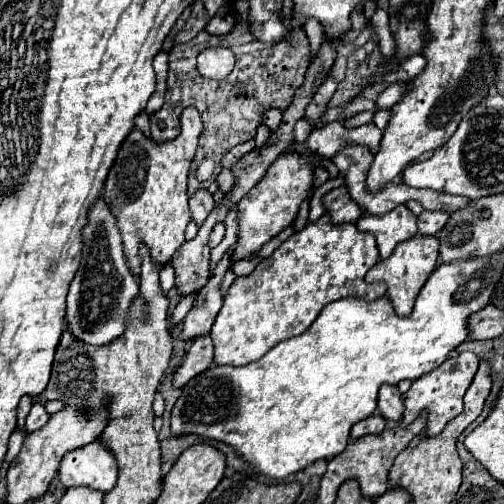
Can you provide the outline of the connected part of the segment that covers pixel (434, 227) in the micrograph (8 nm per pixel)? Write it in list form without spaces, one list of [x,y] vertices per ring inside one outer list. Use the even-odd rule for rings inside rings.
[[[424,210],[420,216],[418,216],[418,232],[424,234],[424,236],[434,236],[448,220],[448,214],[446,212],[428,212]]]

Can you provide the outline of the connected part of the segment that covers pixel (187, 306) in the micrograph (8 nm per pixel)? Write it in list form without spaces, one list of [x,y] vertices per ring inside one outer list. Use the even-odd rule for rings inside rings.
[[[199,292],[196,294],[188,295],[180,300],[179,304],[176,306],[171,316],[172,326],[179,324],[183,321],[183,319],[186,317],[186,315],[188,314],[188,312],[191,310],[192,306],[194,305],[194,302],[198,294]]]

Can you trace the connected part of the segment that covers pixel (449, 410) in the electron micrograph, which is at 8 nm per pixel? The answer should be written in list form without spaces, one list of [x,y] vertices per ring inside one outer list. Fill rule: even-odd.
[[[462,352],[456,356],[450,356],[438,370],[422,374],[418,380],[414,380],[410,390],[404,394],[406,412],[404,412],[404,418],[400,420],[400,424],[410,424],[424,408],[428,408],[430,418],[428,418],[426,434],[428,436],[440,434],[442,428],[446,426],[446,422],[450,422],[454,416],[458,416],[462,412],[462,408],[464,408],[462,398],[464,398],[468,386],[472,384],[472,378],[478,370],[478,362],[480,362],[480,358],[474,352]]]

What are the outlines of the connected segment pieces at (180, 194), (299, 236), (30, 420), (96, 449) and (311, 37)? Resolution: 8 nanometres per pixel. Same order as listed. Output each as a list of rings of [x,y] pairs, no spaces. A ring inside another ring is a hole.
[[[186,108],[180,116],[182,132],[176,140],[156,144],[144,138],[144,134],[136,128],[124,140],[118,158],[108,174],[104,188],[104,202],[116,218],[118,230],[122,234],[124,258],[130,272],[138,278],[138,268],[142,266],[142,258],[138,254],[140,244],[150,248],[150,256],[158,268],[166,266],[178,248],[186,242],[184,230],[190,222],[188,210],[188,172],[190,162],[194,160],[198,136],[202,132],[202,118],[196,108]]]
[[[322,214],[316,222],[310,222],[304,230],[292,234],[286,242],[282,242],[270,258],[262,260],[254,268],[250,276],[234,280],[228,294],[224,296],[224,306],[218,312],[210,332],[216,364],[244,366],[248,362],[256,362],[278,342],[306,332],[326,304],[346,296],[366,298],[370,286],[364,282],[364,276],[378,262],[378,258],[376,240],[372,234],[360,232],[354,224],[332,224],[330,216]]]
[[[34,402],[32,410],[30,410],[28,418],[26,418],[26,430],[34,432],[34,430],[42,428],[48,422],[48,418],[50,418],[50,414],[46,412],[46,408],[40,402]]]
[[[94,440],[92,444],[68,452],[68,456],[64,456],[60,462],[58,474],[66,488],[88,486],[110,492],[116,484],[116,460],[104,444]]]
[[[308,20],[306,24],[308,24],[308,26],[304,28],[304,32],[310,43],[310,59],[312,59],[317,54],[321,43],[324,42],[324,34],[322,34],[322,26],[318,26],[316,20]]]

